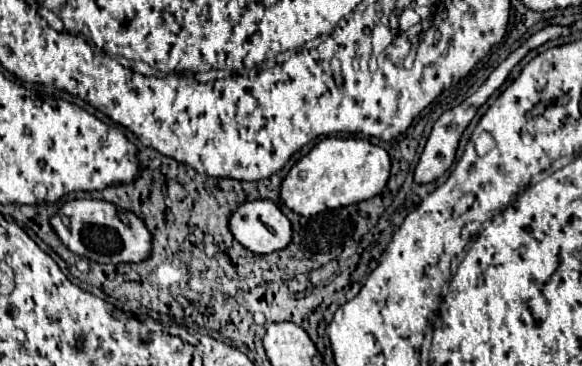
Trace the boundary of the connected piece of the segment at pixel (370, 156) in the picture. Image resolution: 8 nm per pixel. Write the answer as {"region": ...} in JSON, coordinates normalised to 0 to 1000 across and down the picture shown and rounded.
{"region":[[[558,377],[493,470],[483,497],[483,546],[497,574],[517,590],[613,557],[648,536],[662,514],[668,464],[672,437],[655,399],[620,377]]]}

